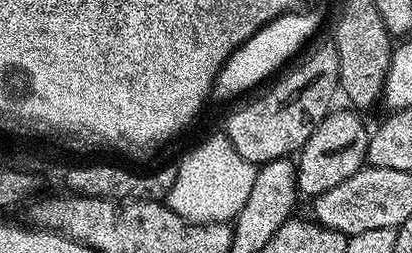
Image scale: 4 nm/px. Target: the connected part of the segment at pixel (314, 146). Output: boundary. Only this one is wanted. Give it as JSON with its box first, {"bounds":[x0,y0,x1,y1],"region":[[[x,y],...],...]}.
{"bounds":[296,110,370,197],"region":[[[330,110],[324,121],[313,130],[311,137],[307,137],[296,156],[297,190],[302,196],[316,197],[327,193],[327,189],[335,189],[339,181],[347,181],[347,177],[366,166],[370,128],[365,128],[365,123],[361,120],[364,118],[356,110],[337,110]]]}

